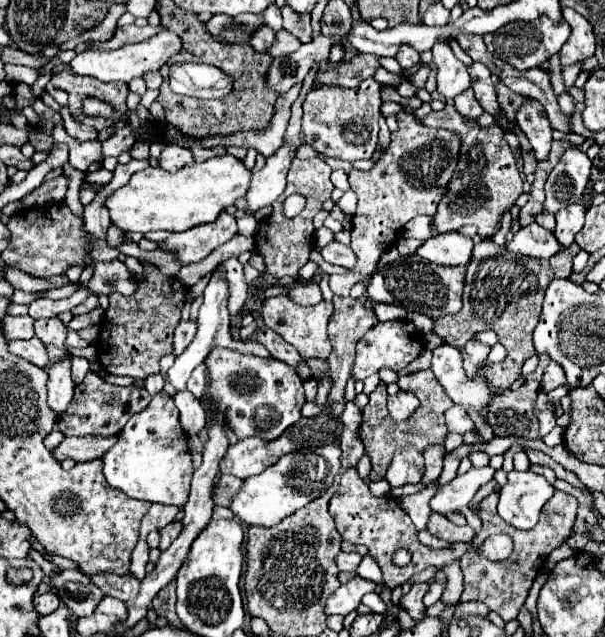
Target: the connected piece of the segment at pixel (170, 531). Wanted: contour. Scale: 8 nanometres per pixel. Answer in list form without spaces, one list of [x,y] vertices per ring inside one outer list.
[[[169,523],[169,525],[167,525],[165,529],[161,529],[159,533],[161,533],[159,549],[161,549],[161,551],[165,551],[165,549],[171,545],[171,541],[181,533],[181,523]]]

